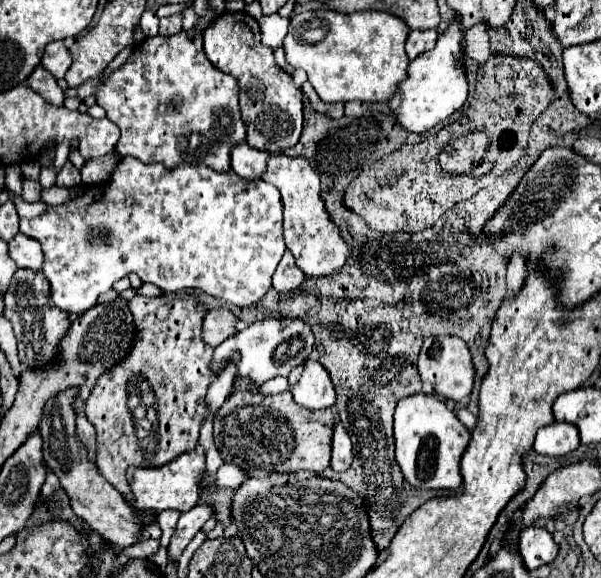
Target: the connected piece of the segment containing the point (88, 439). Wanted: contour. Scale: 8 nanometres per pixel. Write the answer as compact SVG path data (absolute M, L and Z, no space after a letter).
M78 395L78 399L74 399L74 407L78 407L78 419L76 419L78 437L80 437L80 441L86 445L90 461L94 461L94 457L96 457L96 431L94 431L94 425L86 419L84 399L82 399L80 395Z

